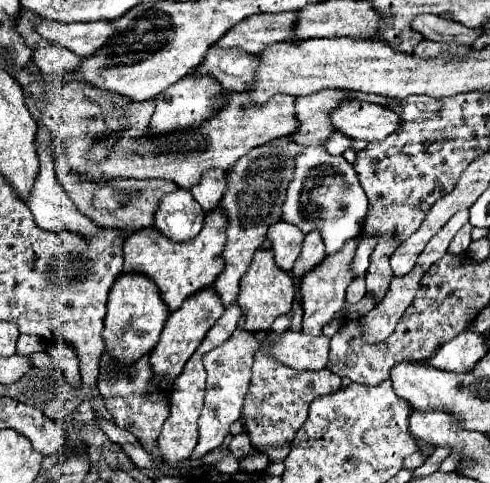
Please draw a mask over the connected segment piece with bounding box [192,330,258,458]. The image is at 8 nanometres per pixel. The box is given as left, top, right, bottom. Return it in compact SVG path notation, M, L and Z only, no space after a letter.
M236 330L232 338L224 346L216 346L216 350L210 350L206 354L206 396L204 396L204 406L200 412L198 420L198 450L192 452L192 458L202 458L210 450L218 448L224 440L224 436L230 432L230 424L240 418L240 408L244 402L244 396L250 386L250 368L254 362L256 354L256 340L252 338L250 332Z

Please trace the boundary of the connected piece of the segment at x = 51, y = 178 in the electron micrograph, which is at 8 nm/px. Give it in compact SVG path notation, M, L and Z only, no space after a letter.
M40 128L38 130L38 136L36 136L36 154L38 154L38 160L40 160L40 170L38 170L36 182L32 186L32 192L26 198L26 206L30 208L30 212L34 216L34 222L40 228L44 228L44 230L70 230L70 232L80 232L84 236L96 234L98 232L98 226L90 218L86 218L84 214L80 214L76 210L76 206L72 204L72 200L68 198L68 194L56 182L56 176L54 176L54 160L50 156L48 144L50 144L50 134L44 128Z

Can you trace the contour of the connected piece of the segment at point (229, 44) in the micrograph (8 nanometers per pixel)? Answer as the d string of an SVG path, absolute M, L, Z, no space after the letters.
M296 12L280 14L252 14L232 26L214 46L216 48L242 48L250 54L258 54L274 42L296 40L292 26Z

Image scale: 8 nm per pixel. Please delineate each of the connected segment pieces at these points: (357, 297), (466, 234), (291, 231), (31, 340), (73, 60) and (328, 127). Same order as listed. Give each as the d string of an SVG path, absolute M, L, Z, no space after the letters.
M365 275L357 276L347 288L346 300L348 304L359 302L367 293Z
M468 222L457 232L448 248L450 254L458 255L465 253L468 250L469 245L472 242L472 228L473 227Z
M278 220L276 224L272 224L268 228L266 240L272 244L270 250L274 252L276 264L282 270L290 272L294 262L296 262L296 258L298 258L298 254L300 254L300 248L302 248L302 242L304 242L304 234L296 226Z
M20 336L18 342L16 342L16 352L18 354L24 354L24 356L30 356L34 352L40 352L44 350L44 340L36 338L36 336Z
M50 44L46 48L36 48L32 54L32 62L40 68L40 72L46 72L46 74L72 72L78 68L80 60L82 60L80 56L72 54L64 46L56 46L56 44Z
M320 90L316 94L296 98L298 130L290 134L292 142L298 146L322 144L334 132L328 114L344 100L348 98L340 90Z

